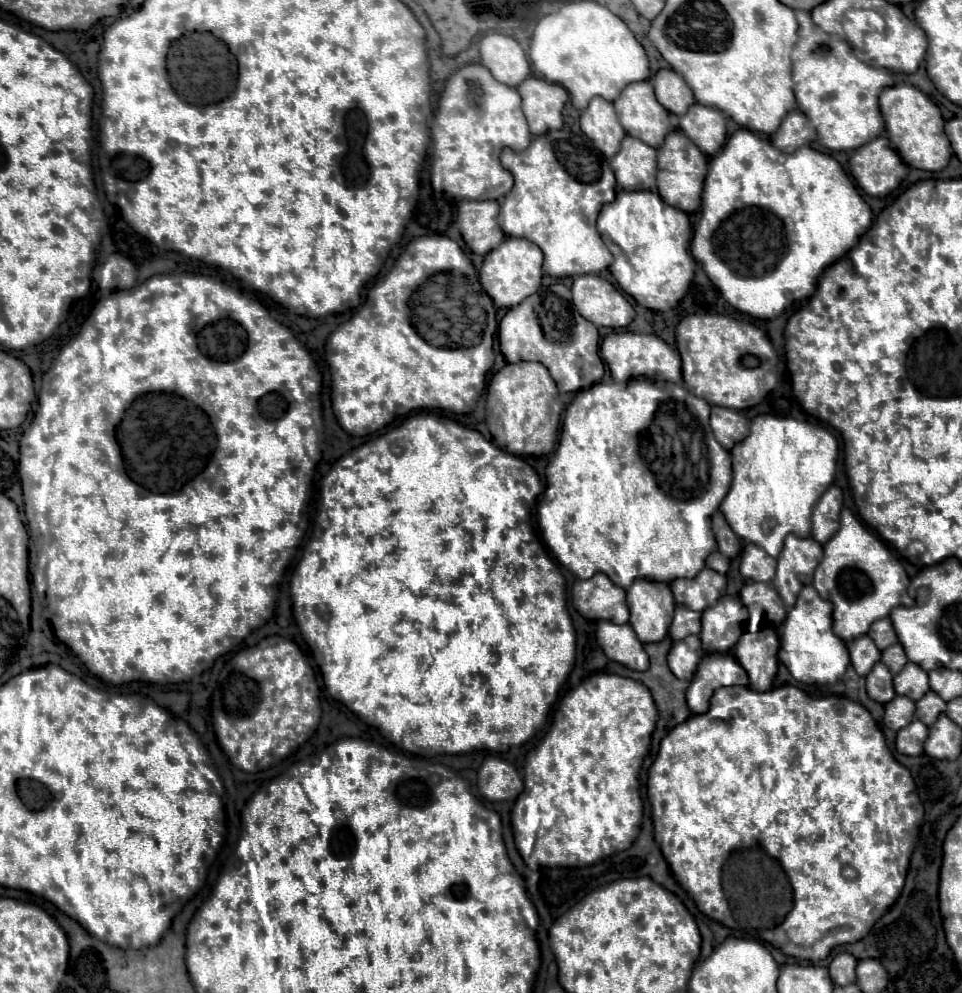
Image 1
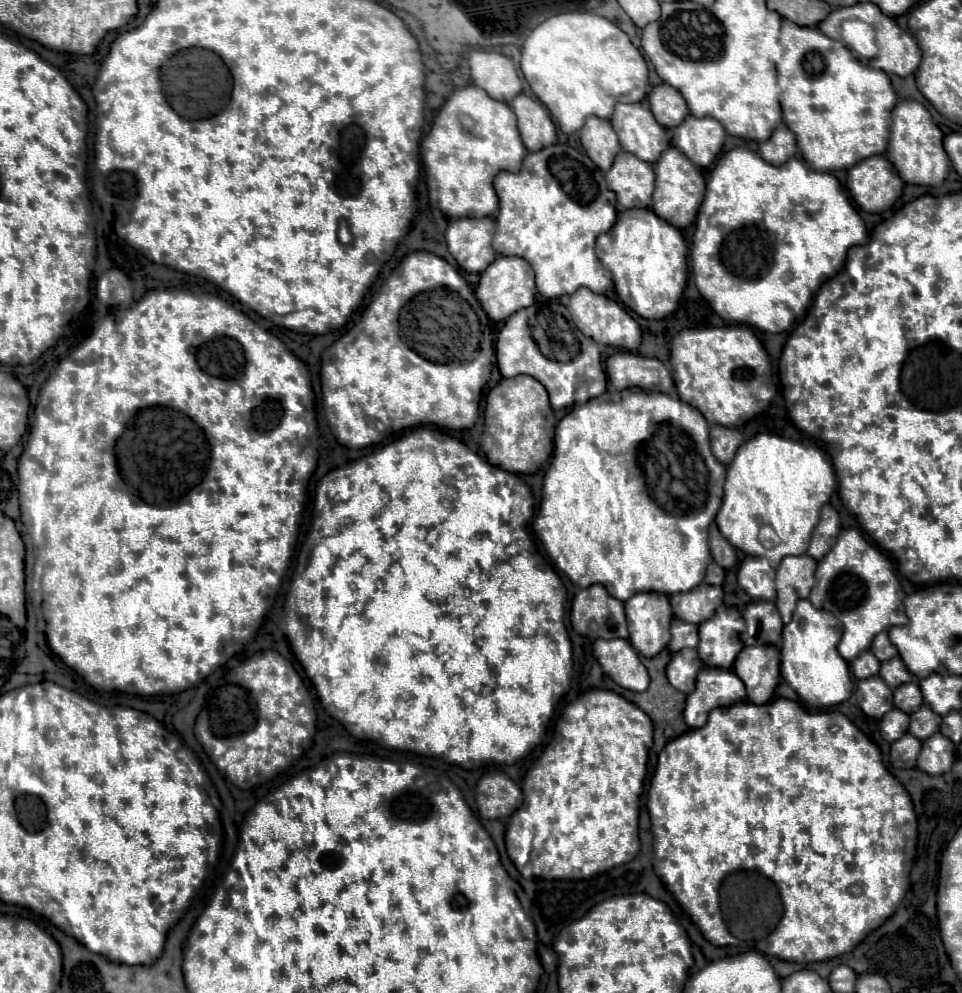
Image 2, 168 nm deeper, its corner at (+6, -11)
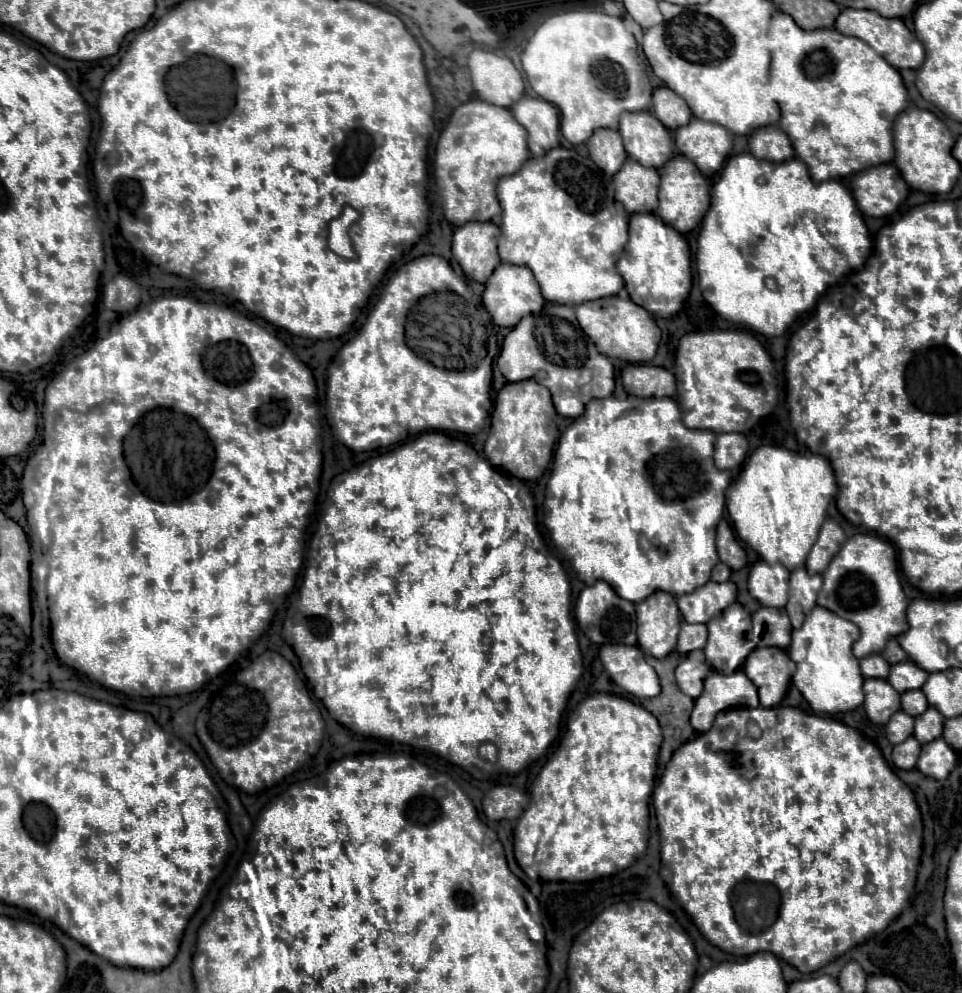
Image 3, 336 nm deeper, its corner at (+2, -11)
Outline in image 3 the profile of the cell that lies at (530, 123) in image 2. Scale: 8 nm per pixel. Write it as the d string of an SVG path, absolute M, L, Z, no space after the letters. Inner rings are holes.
M523 96L511 108L511 114L527 130L527 144L533 156L547 154L553 146L559 146L559 114L549 102Z

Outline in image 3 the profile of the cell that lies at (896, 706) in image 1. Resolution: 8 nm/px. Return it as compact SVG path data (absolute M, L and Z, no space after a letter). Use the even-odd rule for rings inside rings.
M899 710L897 714L893 714L893 718L887 722L885 732L887 732L887 740L891 744L901 744L905 738L909 738L913 734L913 716L905 714L903 710Z

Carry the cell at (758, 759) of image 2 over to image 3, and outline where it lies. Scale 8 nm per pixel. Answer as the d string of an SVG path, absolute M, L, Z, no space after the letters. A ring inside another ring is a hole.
M787 706L733 708L719 712L709 732L697 736L693 742L687 742L679 750L675 750L665 774L661 776L653 792L653 806L661 832L661 878L669 886L671 894L681 902L685 912L693 918L703 936L713 946L729 954L743 956L765 950L789 962L799 972L819 970L843 952L847 952L849 948L863 944L873 934L885 930L901 914L915 886L921 856L921 814L917 810L913 792L887 766L887 762L881 756L881 750L874 742L833 717L823 718ZM749 720L757 722L763 730L763 736L759 740L751 740L745 734L745 726Z

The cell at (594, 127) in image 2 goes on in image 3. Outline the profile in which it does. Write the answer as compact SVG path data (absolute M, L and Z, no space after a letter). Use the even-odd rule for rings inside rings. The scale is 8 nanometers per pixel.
M609 128L597 130L587 142L587 148L593 162L597 162L597 166L601 166L601 170L605 170L605 174L611 174L611 176L617 170L621 170L627 158L627 152L623 148L623 142L617 130L609 130Z

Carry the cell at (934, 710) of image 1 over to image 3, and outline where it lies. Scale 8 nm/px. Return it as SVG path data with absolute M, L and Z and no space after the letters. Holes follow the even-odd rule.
M929 708L929 710L925 710L925 714L921 714L921 716L915 718L915 734L913 736L921 744L931 742L931 740L935 740L935 738L941 736L943 722L945 722L945 718L935 708Z

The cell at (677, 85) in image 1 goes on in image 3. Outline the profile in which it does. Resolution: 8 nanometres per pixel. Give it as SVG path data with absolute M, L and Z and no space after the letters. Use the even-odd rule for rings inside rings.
M667 86L653 92L653 114L669 130L677 130L691 120L691 110L687 102Z

